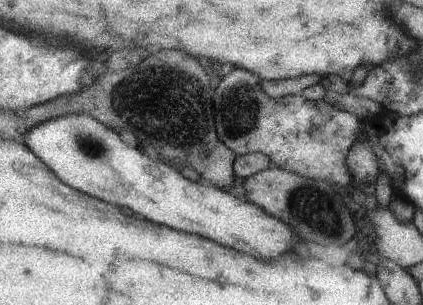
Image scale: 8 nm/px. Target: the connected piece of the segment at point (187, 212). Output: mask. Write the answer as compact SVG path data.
M67 114L55 120L35 124L22 134L23 140L65 180L65 184L107 200L121 208L133 208L151 222L165 224L185 232L197 232L219 244L231 246L259 258L271 258L291 248L293 226L267 212L261 204L239 199L226 189L205 186L185 178L174 164L155 160L141 148L133 148L123 138L87 114Z

